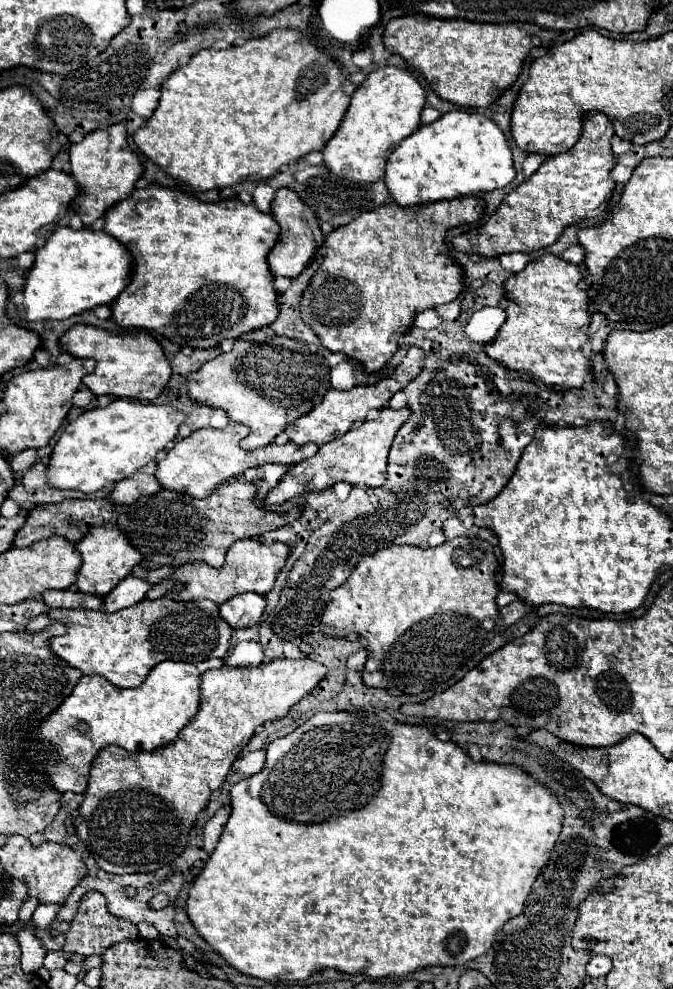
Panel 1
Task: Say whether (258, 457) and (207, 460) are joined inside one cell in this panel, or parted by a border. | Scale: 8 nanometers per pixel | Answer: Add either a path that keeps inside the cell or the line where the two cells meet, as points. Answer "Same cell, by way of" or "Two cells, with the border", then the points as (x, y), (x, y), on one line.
Same cell, by way of (234, 465)

